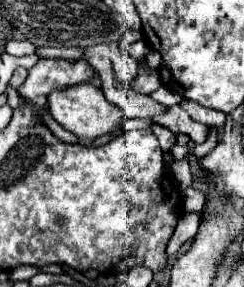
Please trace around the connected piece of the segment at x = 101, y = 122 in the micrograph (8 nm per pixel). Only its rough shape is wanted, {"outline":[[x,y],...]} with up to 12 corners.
{"outline":[[81,83],[49,95],[53,119],[77,137],[119,133],[123,111]]}

